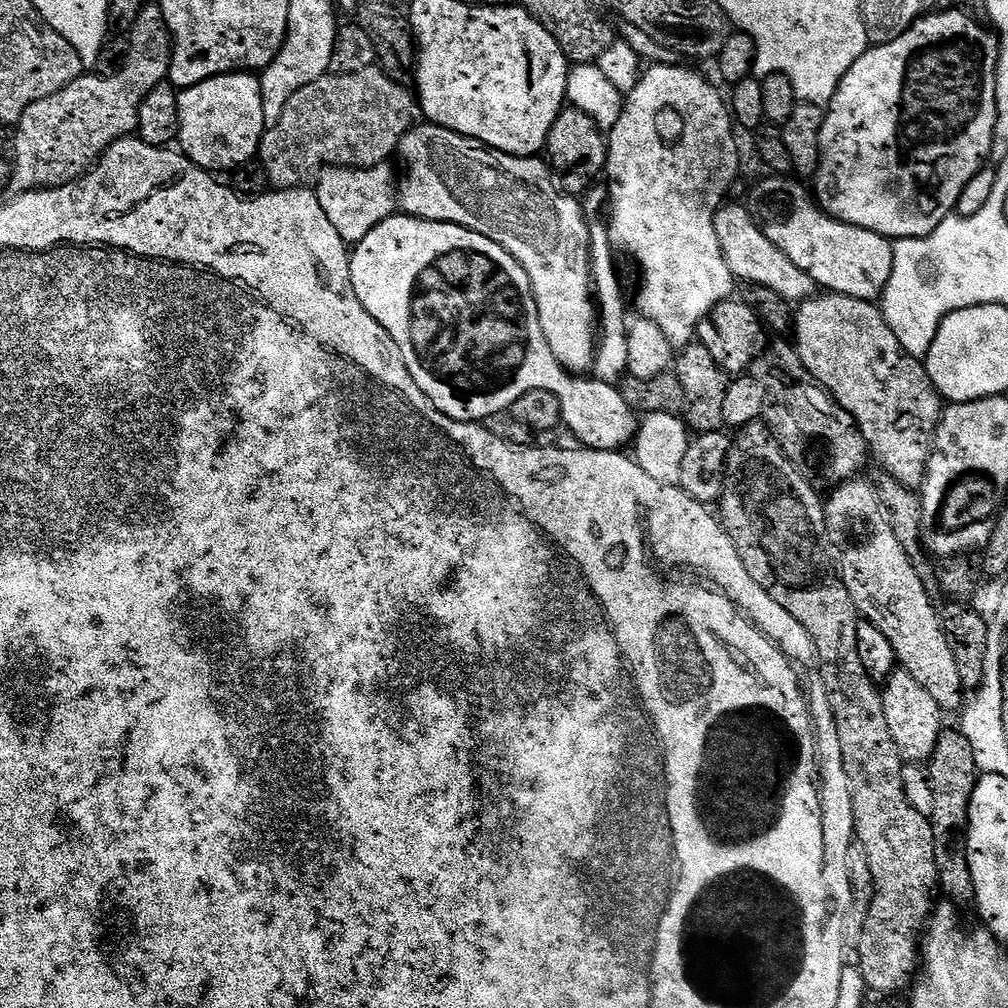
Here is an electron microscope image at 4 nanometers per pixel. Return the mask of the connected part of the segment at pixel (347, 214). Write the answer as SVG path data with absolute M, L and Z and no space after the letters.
M387 163L376 164L373 168L330 168L327 169L328 196L326 207L334 230L342 234L345 244L359 244L374 226L389 220L398 208L398 176L388 169Z

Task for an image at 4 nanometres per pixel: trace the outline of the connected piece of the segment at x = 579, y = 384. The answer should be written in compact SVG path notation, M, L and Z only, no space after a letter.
M573 378L572 392L559 392L560 415L565 425L572 427L576 436L588 432L587 447L603 452L619 452L627 449L635 441L638 431L638 416L622 398L619 387L602 382L599 378Z

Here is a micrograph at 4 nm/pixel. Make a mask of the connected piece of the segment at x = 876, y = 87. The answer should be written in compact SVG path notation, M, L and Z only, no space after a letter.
M963 10L952 12L929 11L910 26L906 34L894 38L894 42L886 42L869 47L867 52L850 66L846 78L838 86L830 107L824 113L824 125L820 128L820 166L814 177L814 195L821 208L833 220L841 220L843 224L853 224L871 232L877 232L895 242L897 240L913 240L919 236L929 236L942 221L953 215L959 202L959 196L966 184L981 168L991 154L991 143L994 142L994 130L998 106L995 100L995 78L999 66L1000 42L995 31L983 28L977 17L968 15Z

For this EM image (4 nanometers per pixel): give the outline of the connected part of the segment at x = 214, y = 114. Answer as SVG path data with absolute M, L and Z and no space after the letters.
M237 70L183 89L178 95L178 122L180 123L178 148L183 155L206 172L213 174L235 173L236 169L257 159L260 139L263 138L266 131L259 79L251 71Z

